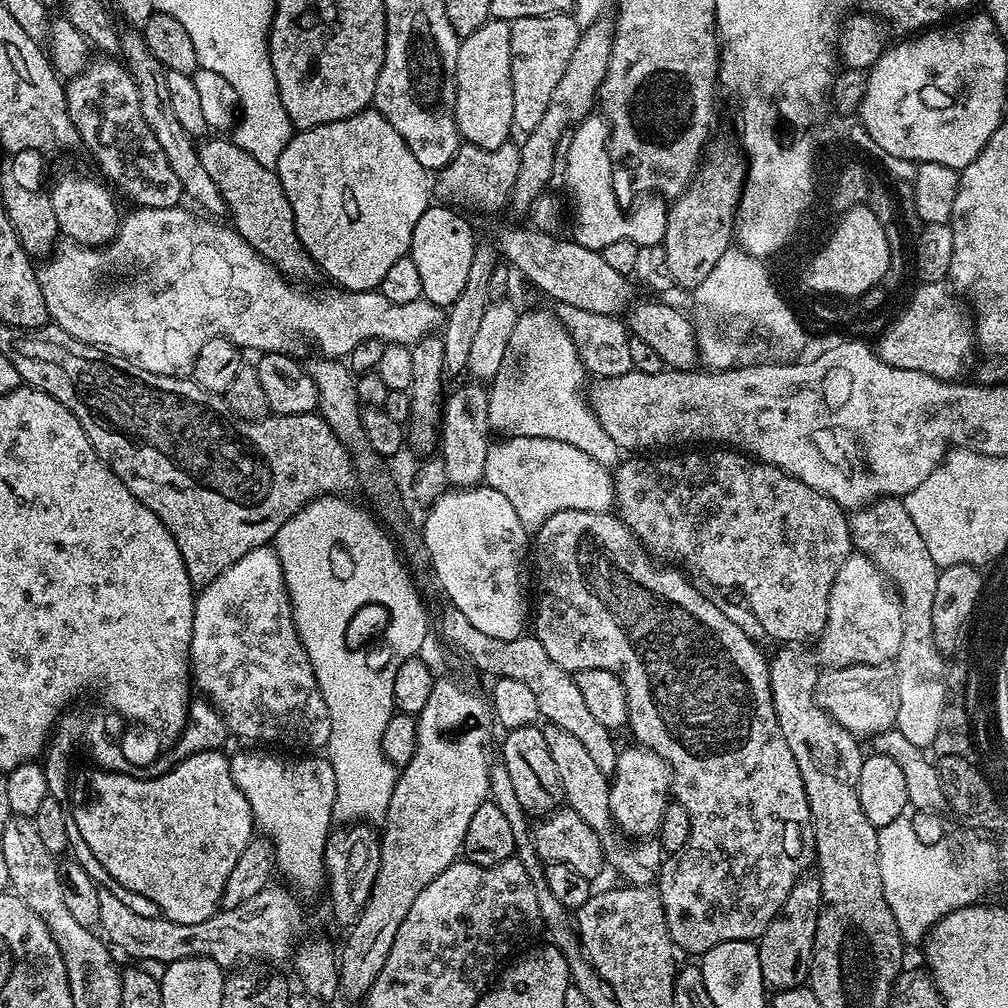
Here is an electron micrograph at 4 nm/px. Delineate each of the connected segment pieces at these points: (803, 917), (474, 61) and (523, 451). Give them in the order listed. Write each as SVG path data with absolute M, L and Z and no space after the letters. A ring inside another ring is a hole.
M802 878L790 890L786 902L778 910L778 914L766 926L760 935L760 978L772 990L799 988L809 983L812 974L812 951L814 950L814 934L818 930L822 890L819 879Z
M489 18L485 24L478 26L478 30L474 30L474 34L461 39L458 50L454 114L460 139L491 152L509 143L511 136L508 135L514 132L514 90L510 82L511 29L509 21Z
M536 437L498 440L497 444L496 441L489 443L484 480L487 487L498 490L498 494L504 495L510 506L514 506L529 534L535 533L550 514L558 514L558 510L607 512L615 505L613 473L569 442Z

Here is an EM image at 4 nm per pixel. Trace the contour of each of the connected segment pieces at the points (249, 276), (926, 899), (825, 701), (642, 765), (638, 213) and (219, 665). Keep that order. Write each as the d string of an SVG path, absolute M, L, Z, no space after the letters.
M136 206L131 210L133 212L129 216L127 213L121 219L116 237L109 244L61 243L43 261L45 264L36 268L36 278L51 323L57 324L83 344L103 348L105 352L120 356L150 374L187 377L198 350L202 350L210 338L226 338L242 350L253 348L256 354L288 352L300 339L304 339L320 351L317 353L321 357L347 358L354 346L358 346L358 342L366 342L366 338L378 338L385 344L411 346L443 329L445 309L423 298L399 304L390 302L390 298L379 290L332 290L336 292L320 292L317 296L312 292L303 292L300 289L303 287L289 282L273 264L259 256L236 233L235 228L223 228L215 219L205 218L195 211L187 212L184 206Z
M907 815L878 829L878 854L882 870L882 886L886 902L892 900L890 910L900 912L899 924L912 924L904 928L912 936L912 946L919 945L930 929L956 908L968 908L977 903L988 884L1001 879L999 859L984 844L976 844L964 860L950 846L951 843L926 846L914 834L914 826Z
M882 664L825 667L816 677L816 701L853 736L874 737L893 727L898 718L898 678L895 667Z
M631 746L616 757L616 771L610 778L610 806L607 815L617 824L619 831L628 838L652 838L662 826L662 814L670 803L672 769L658 754L649 748Z
M593 114L576 125L570 132L568 145L567 191L572 191L576 203L576 232L574 239L595 252L610 246L610 242L629 240L635 244L659 244L665 230L666 204L660 198L648 198L627 216L616 201L616 188L612 185L614 165L608 156L608 122L603 115Z
M275 547L255 548L250 550L250 554L242 554L242 558L238 558L238 562L234 562L234 566L222 570L222 574L218 574L218 578L214 578L214 582L210 582L206 587L199 589L196 596L196 605L194 606L194 618L192 619L190 676L194 681L195 687L197 684L205 692L201 693L206 697L208 703L213 704L222 714L229 733L250 738L254 742L260 743L261 740L264 743L261 745L264 746L271 745L268 743L273 740L276 744L289 744L292 748L300 748L296 750L320 750L327 745L330 738L330 730L332 729L330 710L326 710L324 695L320 692L318 682L314 678L314 666L310 666L310 658L298 638L298 630L292 617L292 603L288 597L288 587L284 581L282 562L278 562L278 554Z

